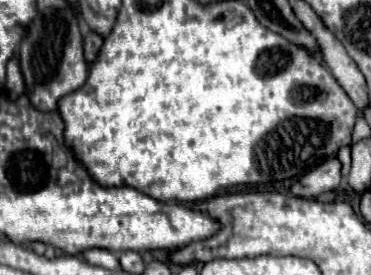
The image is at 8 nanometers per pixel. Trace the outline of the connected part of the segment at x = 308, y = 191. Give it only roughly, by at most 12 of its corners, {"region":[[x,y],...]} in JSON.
{"region":[[326,159],[290,187],[310,199],[340,185],[340,161]]}

